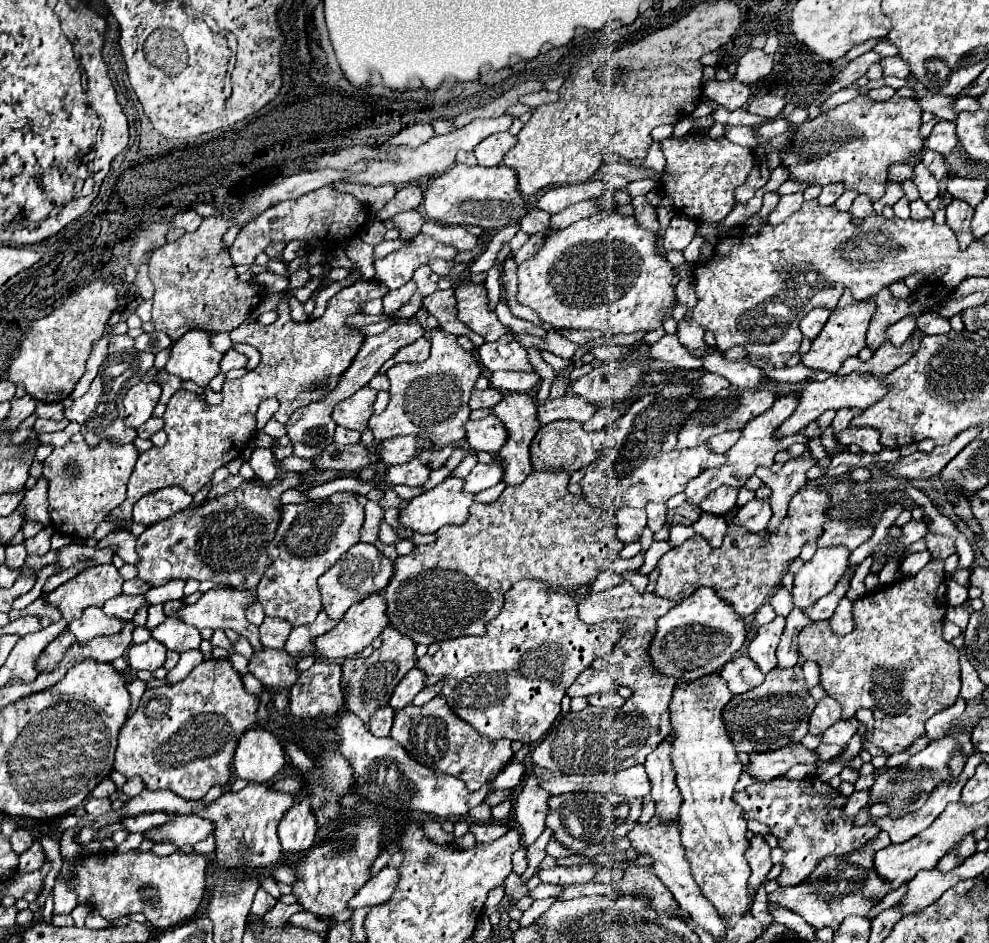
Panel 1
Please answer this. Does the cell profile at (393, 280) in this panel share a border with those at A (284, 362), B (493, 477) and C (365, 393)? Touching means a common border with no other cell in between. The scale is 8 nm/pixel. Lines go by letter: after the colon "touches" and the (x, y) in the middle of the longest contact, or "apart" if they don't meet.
A: touches (382, 282)
B: apart
C: apart

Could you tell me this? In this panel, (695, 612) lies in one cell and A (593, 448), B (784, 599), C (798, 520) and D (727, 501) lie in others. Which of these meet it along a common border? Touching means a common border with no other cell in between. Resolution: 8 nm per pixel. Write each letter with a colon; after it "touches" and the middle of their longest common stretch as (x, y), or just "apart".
A: apart
B: apart
C: touches (719, 598)
D: apart

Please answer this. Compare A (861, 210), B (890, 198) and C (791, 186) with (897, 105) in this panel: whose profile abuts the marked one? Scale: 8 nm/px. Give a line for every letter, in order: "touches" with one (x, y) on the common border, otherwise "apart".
A: touches (867, 196)
B: touches (884, 191)
C: touches (800, 180)

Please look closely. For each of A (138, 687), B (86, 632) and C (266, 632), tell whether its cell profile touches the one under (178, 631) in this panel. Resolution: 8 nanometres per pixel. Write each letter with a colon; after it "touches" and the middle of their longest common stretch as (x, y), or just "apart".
A: apart
B: apart
C: apart

